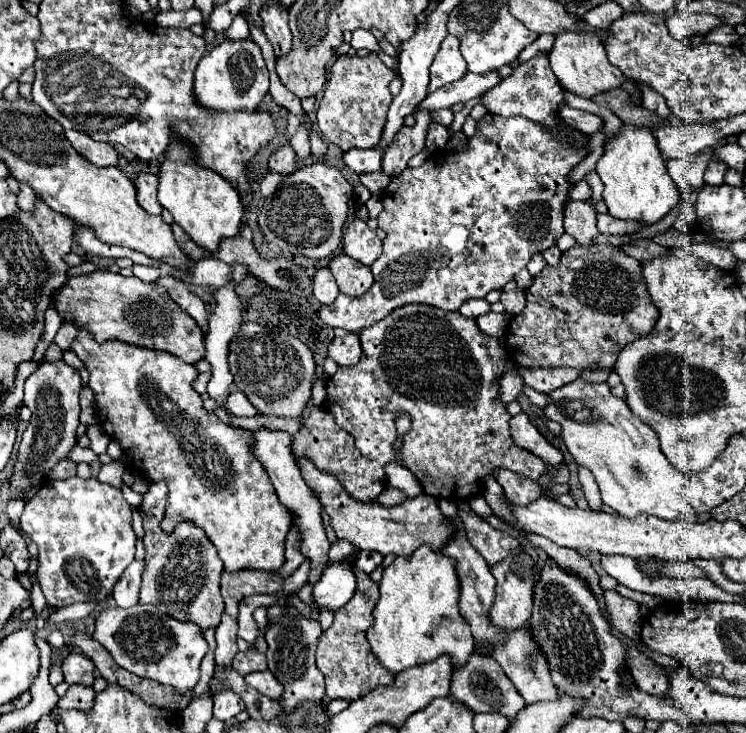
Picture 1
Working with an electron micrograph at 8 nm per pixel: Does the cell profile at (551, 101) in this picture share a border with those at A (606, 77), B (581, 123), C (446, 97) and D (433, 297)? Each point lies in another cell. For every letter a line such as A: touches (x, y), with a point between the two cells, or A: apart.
A: touches (551, 69)
B: touches (557, 117)
C: touches (490, 88)
D: touches (528, 118)

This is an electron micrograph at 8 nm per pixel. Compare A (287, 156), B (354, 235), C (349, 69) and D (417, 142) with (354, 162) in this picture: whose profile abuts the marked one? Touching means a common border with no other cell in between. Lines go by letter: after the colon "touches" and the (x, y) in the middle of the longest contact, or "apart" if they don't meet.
A: apart
B: apart
C: touches (361, 147)
D: touches (381, 160)

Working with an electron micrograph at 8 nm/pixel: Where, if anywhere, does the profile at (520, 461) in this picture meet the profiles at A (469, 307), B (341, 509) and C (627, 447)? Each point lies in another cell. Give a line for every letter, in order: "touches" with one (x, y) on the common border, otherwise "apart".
A: touches (465, 316)
B: touches (430, 495)
C: apart

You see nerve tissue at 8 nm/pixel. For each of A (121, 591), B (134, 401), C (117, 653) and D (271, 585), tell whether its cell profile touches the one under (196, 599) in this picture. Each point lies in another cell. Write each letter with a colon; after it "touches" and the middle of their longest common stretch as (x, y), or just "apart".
A: touches (141, 581)
B: touches (186, 519)
C: touches (172, 616)
D: touches (220, 591)

